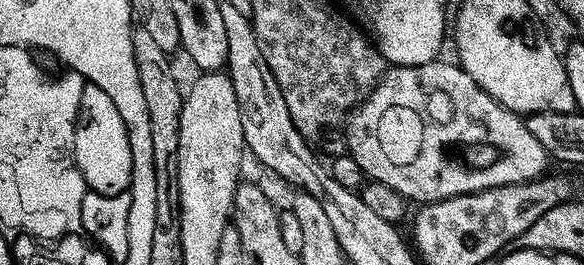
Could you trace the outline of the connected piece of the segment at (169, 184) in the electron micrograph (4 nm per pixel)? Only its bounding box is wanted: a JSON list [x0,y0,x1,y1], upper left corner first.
[132,28,184,231]

